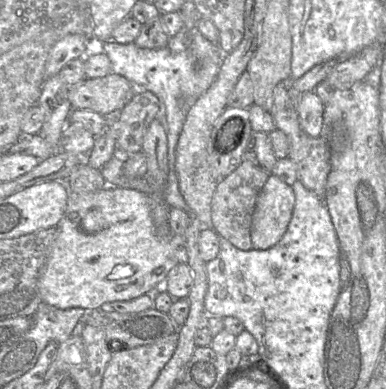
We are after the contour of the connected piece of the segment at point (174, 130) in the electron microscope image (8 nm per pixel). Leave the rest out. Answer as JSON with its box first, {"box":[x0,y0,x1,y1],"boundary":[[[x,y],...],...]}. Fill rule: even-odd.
{"box":[100,27,226,212],"boundary":[[[194,27],[190,31],[181,29],[170,37],[168,45],[161,49],[138,47],[135,42],[119,44],[113,40],[100,42],[102,50],[111,63],[111,73],[123,76],[139,90],[154,93],[162,102],[166,112],[166,136],[168,140],[168,177],[163,190],[163,199],[169,207],[175,207],[189,212],[178,184],[175,169],[176,148],[186,119],[187,111],[197,99],[212,85],[226,56],[218,44],[208,41]]]}

